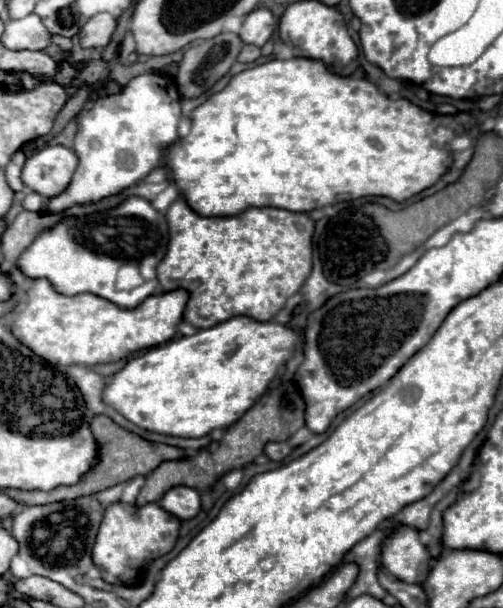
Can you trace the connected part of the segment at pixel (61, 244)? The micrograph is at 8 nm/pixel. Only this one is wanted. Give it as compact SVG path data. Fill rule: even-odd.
M130 197L106 213L96 213L86 219L64 219L54 229L42 233L20 255L18 267L26 277L46 277L62 295L94 293L124 309L132 309L158 289L156 267L166 255L166 245L168 223L164 213L156 211L152 203L142 197ZM126 263L134 263L138 267L140 275L144 277L144 285L138 285L132 291L118 291L116 275Z

